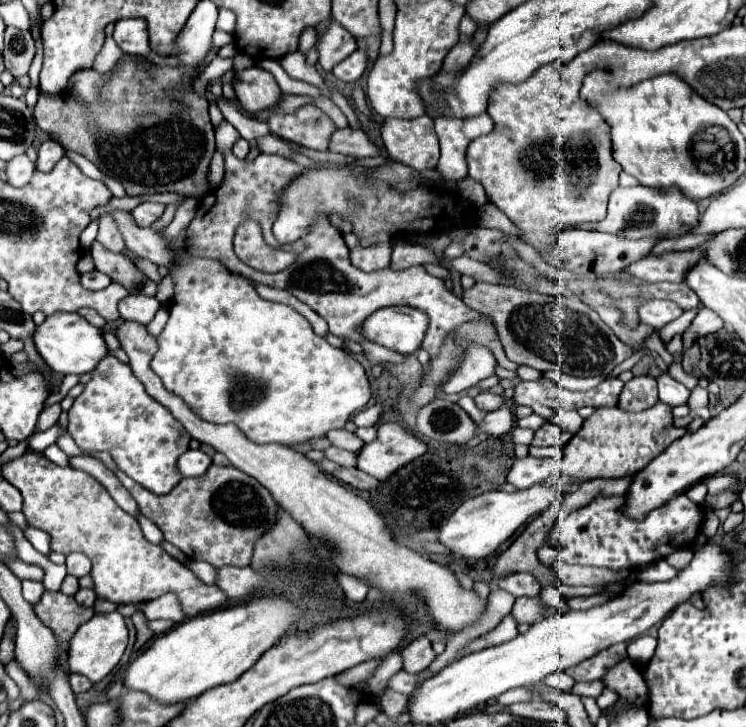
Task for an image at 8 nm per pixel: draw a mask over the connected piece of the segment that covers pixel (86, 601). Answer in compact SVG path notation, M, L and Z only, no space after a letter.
M81 588L81 590L75 594L75 600L77 600L81 606L93 606L95 600L97 600L97 596L95 596L95 592L93 592L91 588Z

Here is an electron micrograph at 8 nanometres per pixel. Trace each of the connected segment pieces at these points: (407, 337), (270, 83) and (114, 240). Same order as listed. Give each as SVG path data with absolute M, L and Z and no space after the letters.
M393 306L373 312L359 328L359 334L399 354L413 354L427 330L427 316L411 306Z
M251 66L245 70L237 70L233 78L233 90L237 96L237 102L243 110L249 114L257 114L261 110L267 110L275 106L281 98L281 90L267 70L259 66Z
M109 214L99 216L97 240L113 252L123 252L123 248L125 248L123 240L121 240L121 232L117 232L117 224L113 224L113 216L109 216Z

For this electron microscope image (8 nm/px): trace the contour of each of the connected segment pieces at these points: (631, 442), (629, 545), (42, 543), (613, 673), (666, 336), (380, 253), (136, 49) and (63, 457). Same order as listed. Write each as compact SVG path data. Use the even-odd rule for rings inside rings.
M657 402L653 408L637 414L621 412L619 408L599 408L585 420L583 428L563 448L561 462L565 462L565 474L557 472L555 476L547 478L545 484L553 484L559 490L569 490L575 484L583 484L595 478L609 480L629 476L649 464L651 458L659 456L673 440L683 434L683 428L673 426L671 408L663 402ZM639 448L653 448L653 456L641 456Z
M679 494L665 506L649 512L643 522L635 522L619 512L621 506L623 498L595 498L585 508L559 520L549 536L549 544L559 550L561 560L567 564L627 570L669 556L671 550L687 546L691 542L687 538L699 532L701 510L685 494Z
M25 526L23 528L23 534L25 534L25 538L33 544L33 548L37 550L37 552L41 552L41 554L49 554L51 550L49 550L49 536L45 534L45 532L41 532L41 530L37 530L37 528L33 528L33 526Z
M625 658L621 664L611 668L603 680L605 680L605 686L617 690L619 696L625 696L637 704L647 704L647 698L649 698L647 684L643 682L641 672L633 666L629 658Z
M699 304L697 308L685 310L677 320L673 320L673 322L669 322L665 328L661 328L661 338L663 338L663 342L669 342L675 334L683 334L683 332L691 326L691 322L693 322L693 318L697 316L699 308L701 308L701 304Z
M381 242L369 248L353 248L351 250L351 262L353 266L365 270L365 272L373 272L373 270L381 270L387 268L391 262L391 252L393 252L393 244L391 242Z
M137 18L137 20L119 20L119 22L115 22L113 38L115 38L117 46L125 54L143 56L143 58L147 58L151 62L161 66L175 67L178 65L178 60L175 57L160 57L152 50L149 50L145 20Z
M56 444L49 446L48 451L44 451L44 455L57 466L69 466L69 456Z

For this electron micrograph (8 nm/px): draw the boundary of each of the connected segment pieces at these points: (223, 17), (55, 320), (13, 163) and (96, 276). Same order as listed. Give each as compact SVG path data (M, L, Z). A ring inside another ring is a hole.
M219 10L219 20L217 20L217 30L225 30L225 32L233 32L237 24L237 16L229 10Z
M57 312L55 316L49 316L41 326L37 326L35 348L41 354L41 358L49 364L49 368L61 374L91 372L109 354L101 330L89 324L79 314L67 314L67 312Z
M27 154L15 156L13 160L9 160L9 166L7 166L9 184L13 184L13 186L25 186L25 184L29 184L29 180L33 178L35 170L37 170L37 166L35 166L35 162L29 160Z
M93 270L93 272L87 272L87 274L81 274L81 284L87 290L99 290L99 288L107 288L111 284L111 278L107 274Z

